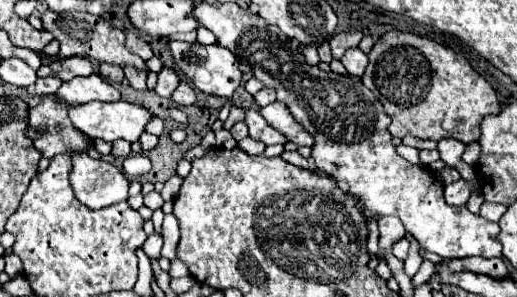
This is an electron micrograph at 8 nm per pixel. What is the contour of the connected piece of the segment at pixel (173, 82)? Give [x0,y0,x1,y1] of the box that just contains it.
[155,67,179,97]

